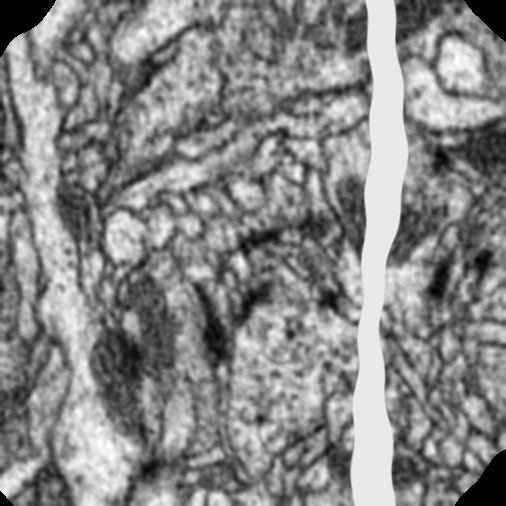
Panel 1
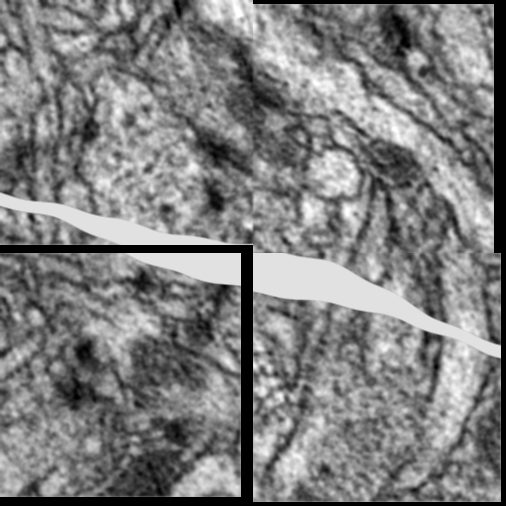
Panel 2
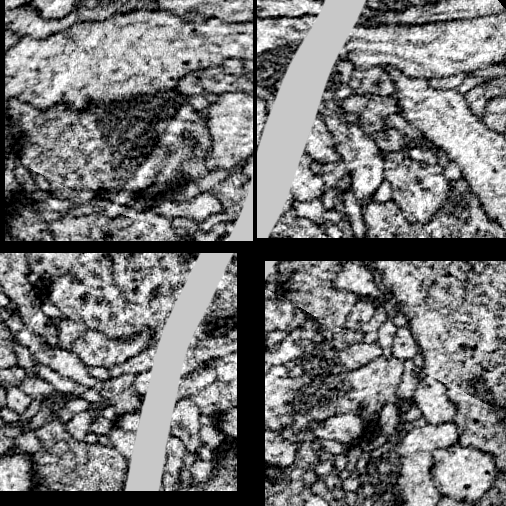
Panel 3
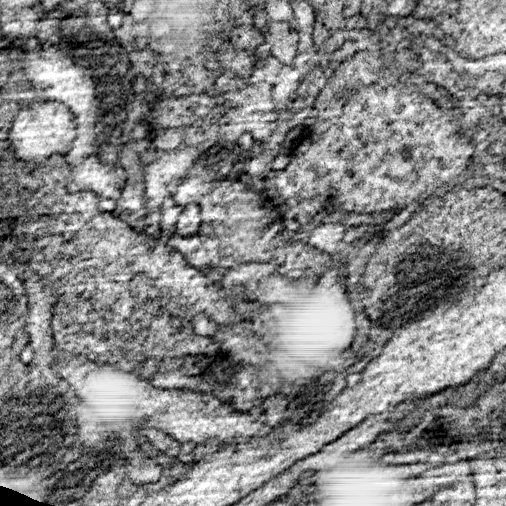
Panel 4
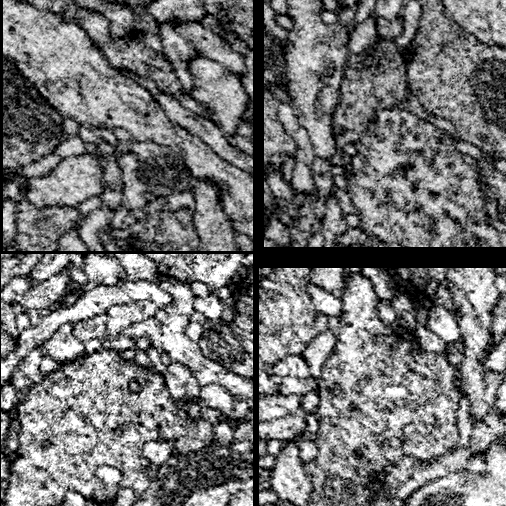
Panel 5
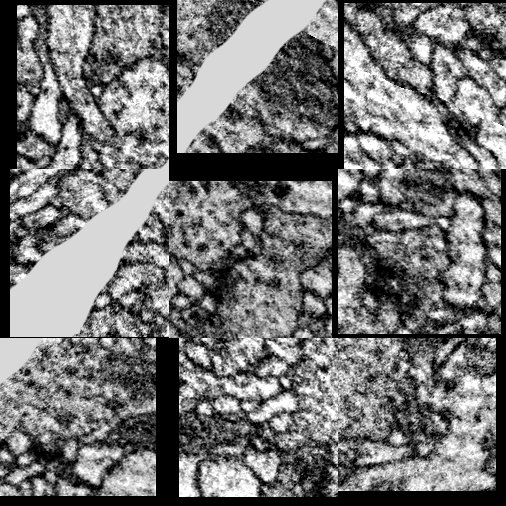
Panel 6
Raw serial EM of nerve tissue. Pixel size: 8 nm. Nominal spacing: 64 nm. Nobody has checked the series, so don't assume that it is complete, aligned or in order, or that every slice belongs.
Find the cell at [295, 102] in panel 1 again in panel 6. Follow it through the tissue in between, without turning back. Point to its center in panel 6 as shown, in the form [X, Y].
[52, 369]

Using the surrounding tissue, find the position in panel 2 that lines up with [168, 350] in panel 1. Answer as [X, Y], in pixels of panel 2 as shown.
[240, 115]

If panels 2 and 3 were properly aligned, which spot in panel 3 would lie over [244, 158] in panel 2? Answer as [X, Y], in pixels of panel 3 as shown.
[175, 192]

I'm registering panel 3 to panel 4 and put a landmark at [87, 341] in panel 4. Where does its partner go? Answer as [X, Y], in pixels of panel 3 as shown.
[485, 225]

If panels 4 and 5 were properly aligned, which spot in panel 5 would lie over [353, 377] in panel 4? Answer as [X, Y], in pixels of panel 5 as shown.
[120, 137]

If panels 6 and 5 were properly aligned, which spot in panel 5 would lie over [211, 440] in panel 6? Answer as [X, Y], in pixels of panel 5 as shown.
[237, 471]

